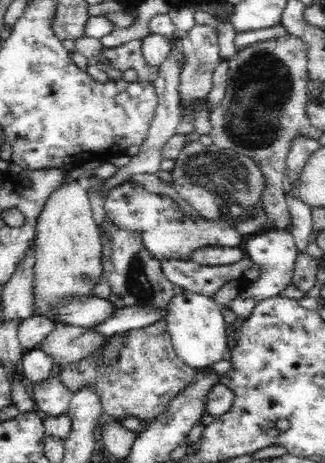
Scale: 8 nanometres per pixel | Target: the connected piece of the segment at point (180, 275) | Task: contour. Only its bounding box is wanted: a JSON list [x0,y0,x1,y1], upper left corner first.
[162,256,259,297]

